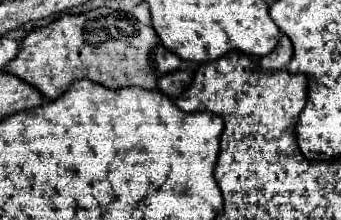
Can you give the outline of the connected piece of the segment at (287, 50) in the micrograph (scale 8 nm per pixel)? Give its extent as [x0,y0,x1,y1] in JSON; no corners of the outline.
[260,35,292,71]

